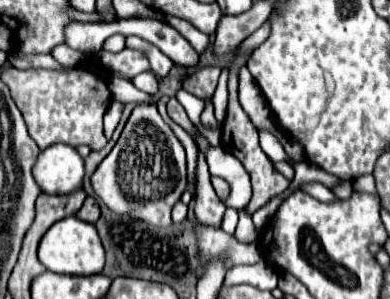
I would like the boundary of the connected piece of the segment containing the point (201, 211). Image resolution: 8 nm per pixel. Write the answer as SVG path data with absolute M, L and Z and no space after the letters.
M199 152L199 164L197 164L197 204L195 204L195 214L197 220L203 222L205 226L219 228L223 222L227 206L219 200L215 194L211 182L209 182L209 170L203 154Z

